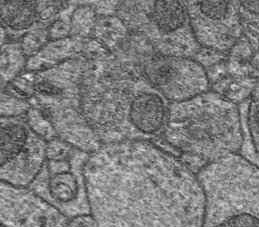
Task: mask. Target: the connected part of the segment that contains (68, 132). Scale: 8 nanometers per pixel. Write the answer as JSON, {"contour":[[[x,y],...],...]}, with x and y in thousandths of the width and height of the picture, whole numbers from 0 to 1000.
{"contour":[[[293,242],[216,286],[116,330],[131,374],[127,458],[147,467],[197,533],[220,608],[317,665],[359,674],[394,626],[317,502],[309,366],[336,260]]]}

